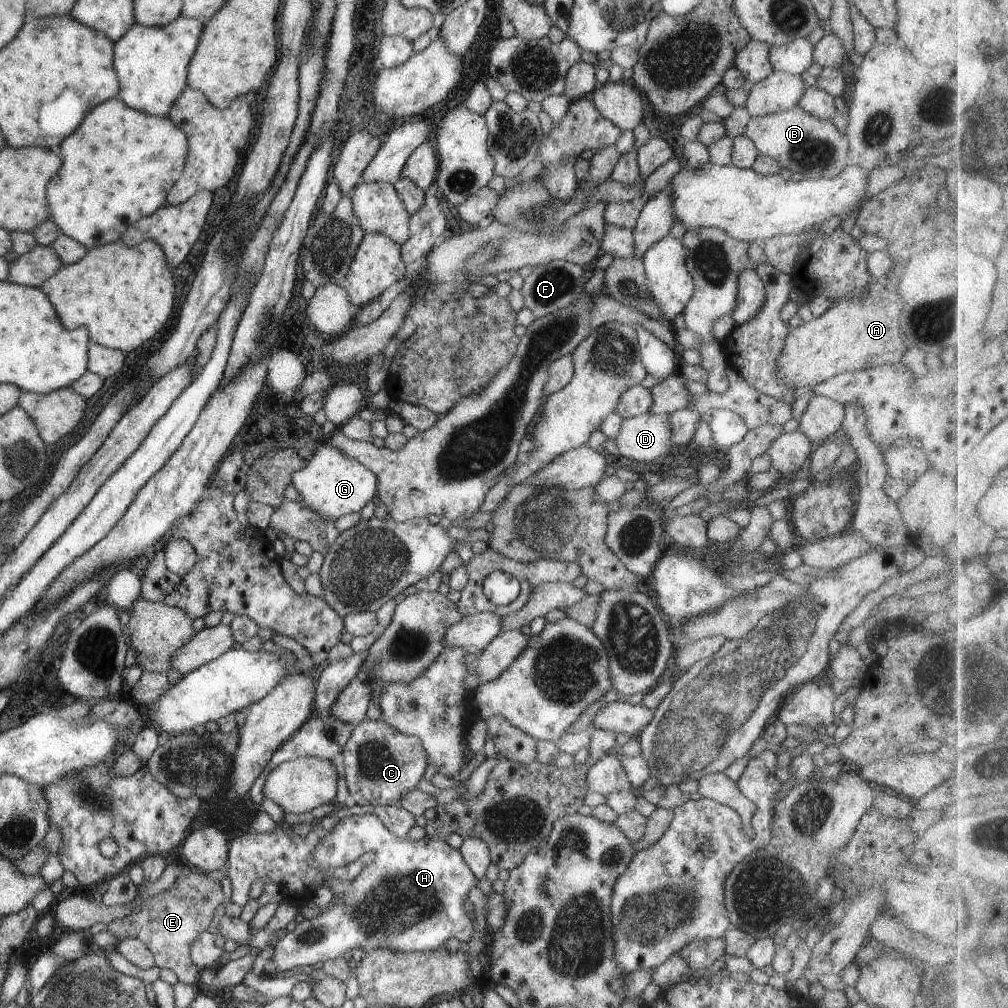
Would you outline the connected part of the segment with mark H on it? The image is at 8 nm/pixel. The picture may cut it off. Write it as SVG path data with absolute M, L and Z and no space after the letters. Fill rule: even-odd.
M368 814L352 815L336 824L331 833L323 839L340 838L340 830L344 828L344 838L362 838L364 834L368 838L374 838L375 859L373 863L362 870L358 878L350 884L346 884L342 899L334 899L325 910L313 908L305 915L305 919L294 931L282 933L280 939L274 944L275 970L286 972L298 966L316 964L320 960L326 962L328 959L343 957L345 953L350 954L353 948L362 947L363 952L372 949L394 949L397 951L429 951L438 947L444 947L448 938L456 937L460 942L469 943L470 935L473 933L475 919L470 921L464 912L464 899L468 891L477 886L477 878L464 862L463 856L458 849L450 847L446 841L432 840L426 836L419 841L411 841L409 838L395 837L378 816ZM344 822L362 822L356 826L344 826ZM352 828L358 828L358 834L348 834Z

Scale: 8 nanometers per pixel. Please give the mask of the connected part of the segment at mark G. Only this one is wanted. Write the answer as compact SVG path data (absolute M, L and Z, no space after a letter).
M320 443L307 463L292 475L291 484L302 496L302 502L315 513L324 519L338 519L344 514L359 512L372 500L376 492L376 479L375 474L357 460Z

